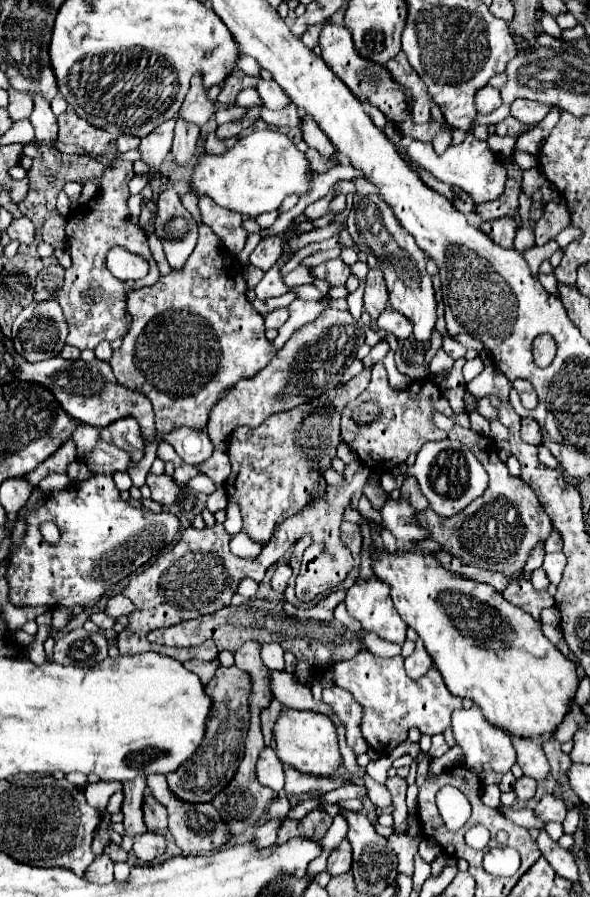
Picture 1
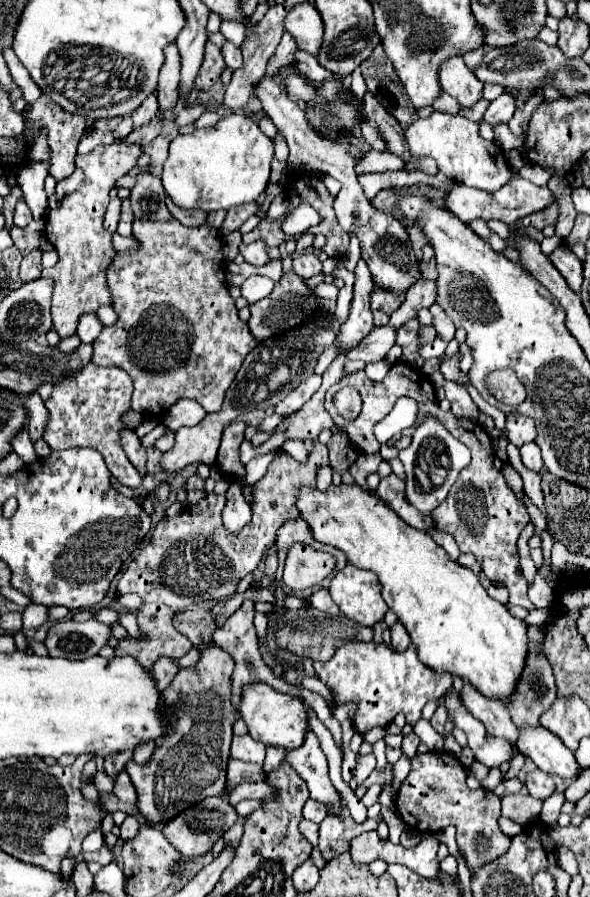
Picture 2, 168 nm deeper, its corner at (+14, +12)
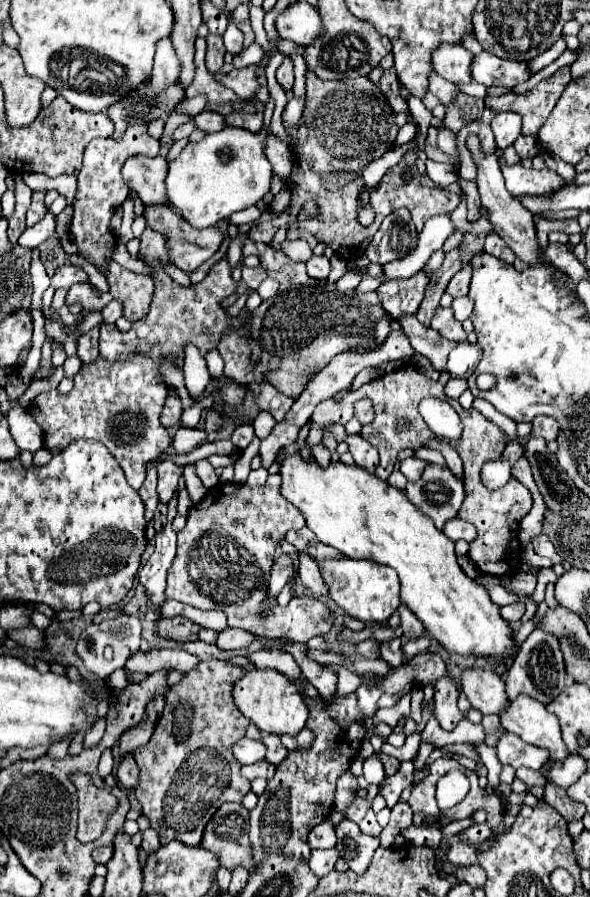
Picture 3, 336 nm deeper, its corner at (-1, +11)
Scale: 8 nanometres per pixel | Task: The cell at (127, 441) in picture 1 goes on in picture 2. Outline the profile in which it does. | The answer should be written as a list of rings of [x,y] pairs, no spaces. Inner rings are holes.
[[[130,429],[122,431],[122,447],[124,447],[130,463],[144,477],[146,475],[146,449],[142,447],[138,435],[134,431],[130,431]]]

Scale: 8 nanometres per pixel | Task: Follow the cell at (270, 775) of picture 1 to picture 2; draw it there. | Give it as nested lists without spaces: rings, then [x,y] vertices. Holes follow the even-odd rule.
[[[234,735],[230,751],[232,751],[232,753],[230,753],[232,759],[240,759],[240,761],[250,761],[250,763],[262,765],[262,763],[264,763],[266,745],[260,745],[258,741],[254,741],[254,739],[248,737],[248,735],[240,735],[240,737]]]

